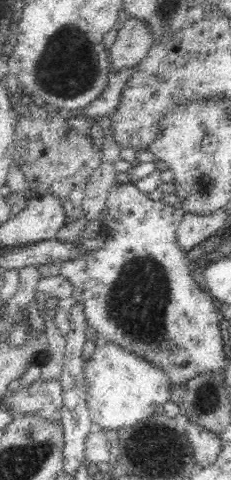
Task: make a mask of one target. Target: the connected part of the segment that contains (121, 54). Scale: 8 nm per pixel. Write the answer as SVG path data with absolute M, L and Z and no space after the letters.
M123 19L117 26L117 38L112 41L109 49L110 70L115 74L125 68L134 68L148 55L153 43L149 23L141 19Z

